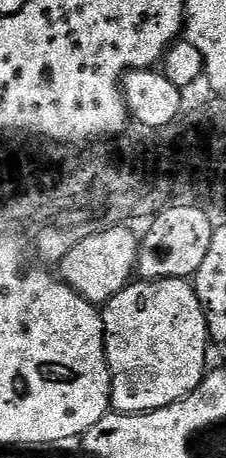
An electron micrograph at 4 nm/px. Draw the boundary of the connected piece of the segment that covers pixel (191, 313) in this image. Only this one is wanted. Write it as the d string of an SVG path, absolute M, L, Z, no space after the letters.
M186 279L166 280L142 280L128 283L127 287L113 297L108 304L102 305L101 315L103 317L103 333L105 334L105 350L107 351L107 365L111 371L111 408L116 412L134 414L137 412L152 412L161 410L181 398L185 398L203 380L209 371L207 365L207 344L209 335L207 329L207 318L203 309L203 303L198 300L194 287Z

